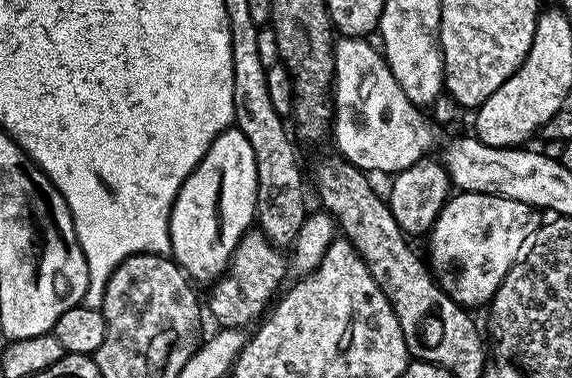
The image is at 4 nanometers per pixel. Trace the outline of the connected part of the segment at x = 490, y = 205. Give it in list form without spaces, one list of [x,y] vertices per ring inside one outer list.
[[[471,191],[451,194],[428,232],[429,266],[435,272],[455,270],[448,293],[461,307],[489,304],[538,230],[538,215],[535,208],[508,197]]]

